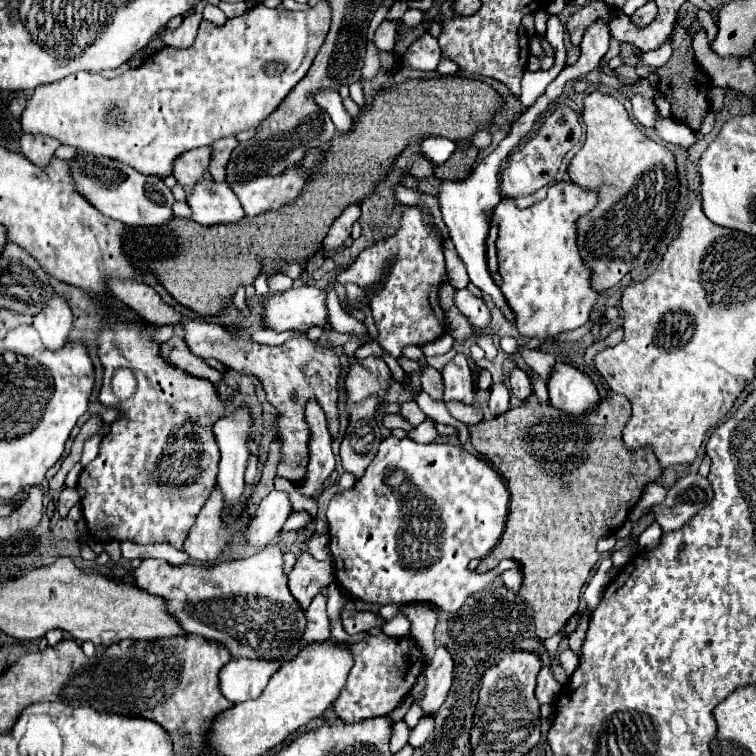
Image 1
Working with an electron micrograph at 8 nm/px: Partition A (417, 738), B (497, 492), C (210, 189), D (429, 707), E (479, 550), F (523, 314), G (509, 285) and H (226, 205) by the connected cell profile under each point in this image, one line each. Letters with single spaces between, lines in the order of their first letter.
A
B E
C H
D
F G

